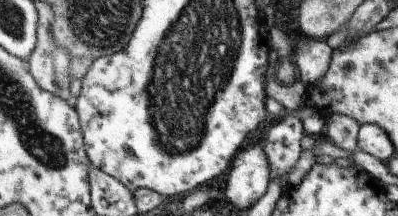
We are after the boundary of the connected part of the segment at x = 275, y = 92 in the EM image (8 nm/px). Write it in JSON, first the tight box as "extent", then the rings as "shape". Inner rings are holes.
{"extent":[264,50,305,111],"shape":[[[271,50],[267,55],[267,66],[264,75],[266,75],[265,95],[272,97],[287,111],[295,111],[299,109],[304,98],[305,85],[296,79],[293,85],[283,86],[277,84],[273,79],[274,64],[278,61],[276,51]]]}

